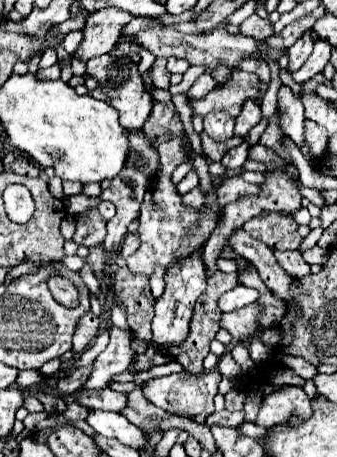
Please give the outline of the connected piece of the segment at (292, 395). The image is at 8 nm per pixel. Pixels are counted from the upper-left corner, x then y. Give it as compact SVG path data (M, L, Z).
M281 385L279 389L275 389L263 397L255 423L261 427L279 425L279 423L285 423L291 415L309 419L309 415L311 415L309 397L303 391L303 387Z

